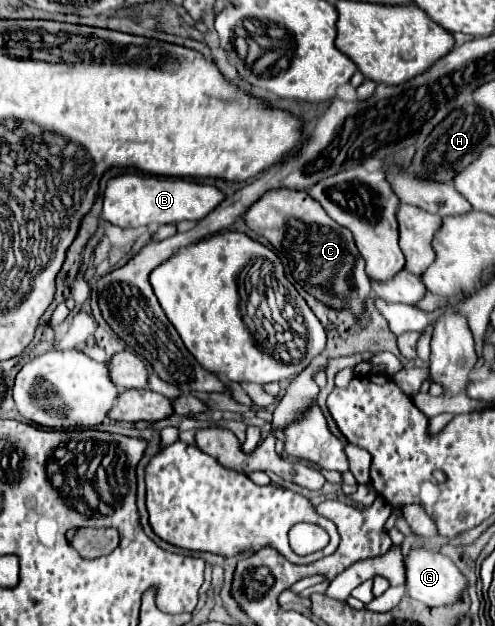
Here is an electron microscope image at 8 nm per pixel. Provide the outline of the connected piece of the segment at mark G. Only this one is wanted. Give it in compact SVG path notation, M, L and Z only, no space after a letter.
M422 545L410 549L410 553L404 557L404 567L406 567L406 593L428 607L442 607L456 603L466 587L466 577L446 555L430 551Z

